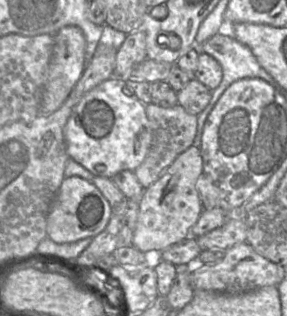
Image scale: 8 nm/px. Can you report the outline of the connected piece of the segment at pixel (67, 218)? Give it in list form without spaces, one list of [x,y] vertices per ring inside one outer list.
[[[78,176],[65,177],[47,215],[47,236],[57,244],[94,238],[105,229],[111,216],[108,200],[92,182]]]

